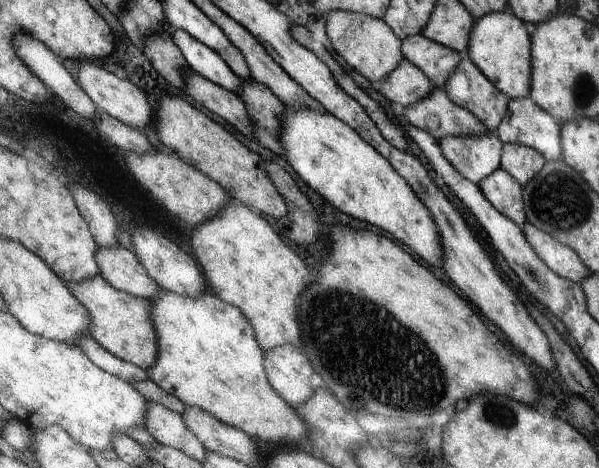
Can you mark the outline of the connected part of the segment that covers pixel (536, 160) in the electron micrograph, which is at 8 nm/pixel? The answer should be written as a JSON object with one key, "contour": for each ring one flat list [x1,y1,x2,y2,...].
{"contour":[[517,143,503,144,500,167,512,173,522,186,531,182,543,170,546,162,537,149]]}

